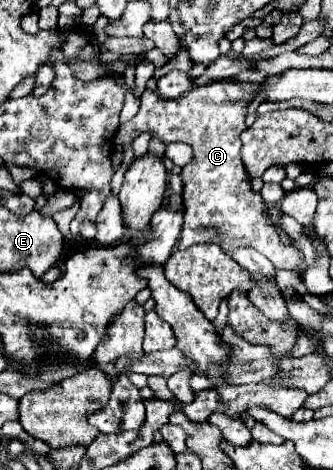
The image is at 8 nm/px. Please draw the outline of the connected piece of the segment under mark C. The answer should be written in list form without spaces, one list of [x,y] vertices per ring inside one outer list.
[[[231,80],[211,82],[203,88],[193,88],[179,98],[165,100],[155,92],[141,94],[141,108],[127,124],[119,126],[115,144],[123,146],[137,138],[141,132],[151,132],[163,142],[185,142],[193,148],[193,160],[181,172],[183,178],[183,206],[185,222],[179,236],[179,248],[189,248],[201,242],[219,244],[223,252],[231,252],[239,246],[251,246],[267,256],[275,268],[281,270],[305,270],[303,254],[293,246],[285,246],[279,240],[279,228],[271,224],[265,214],[263,200],[253,194],[249,176],[245,172],[239,148],[239,134],[245,126],[245,108],[257,96],[257,84],[239,84]]]

